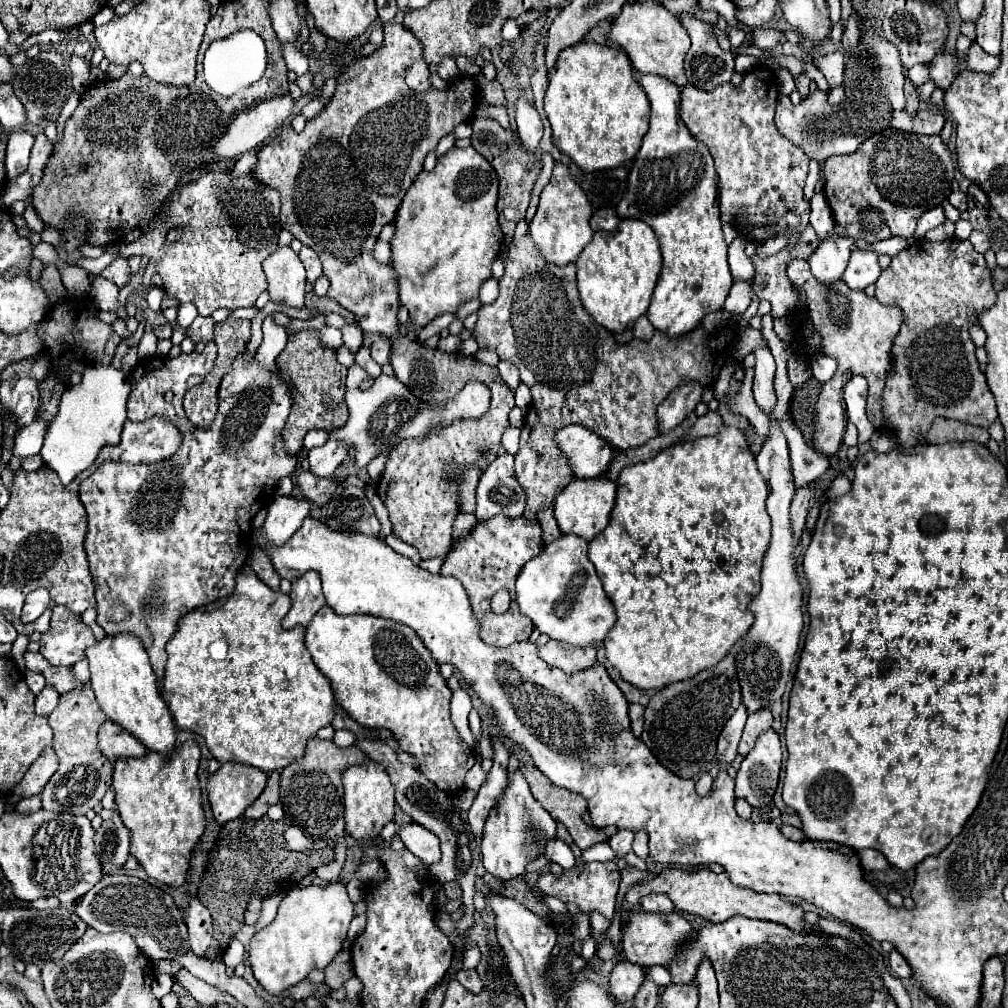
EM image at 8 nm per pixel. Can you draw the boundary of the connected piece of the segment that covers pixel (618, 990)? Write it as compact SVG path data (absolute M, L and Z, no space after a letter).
M622 959L616 963L610 975L610 991L614 993L616 1001L628 1003L638 993L644 981L644 971L640 965L632 965L630 961Z

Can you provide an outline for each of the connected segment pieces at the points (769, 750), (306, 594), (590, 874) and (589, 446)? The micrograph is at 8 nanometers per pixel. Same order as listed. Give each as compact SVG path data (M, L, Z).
M776 731L758 737L756 747L744 757L736 775L736 797L746 799L752 807L762 809L772 801L782 767L782 745Z
M310 571L310 573L304 573L302 577L296 577L292 581L290 599L292 599L292 607L288 615L282 619L284 629L292 629L294 625L306 627L310 619L318 613L318 609L326 605L318 573Z
M606 861L606 863L586 863L586 867L584 867L582 873L576 867L572 867L572 869L564 871L562 877L556 877L552 873L542 873L540 881L538 881L538 889L544 895L558 897L564 903L572 901L572 903L576 903L588 915L592 911L600 911L608 919L612 919L614 913L616 913L618 885L620 885L620 873L618 873L618 865L612 863L612 861Z
M568 425L556 433L556 445L568 457L576 479L602 477L608 469L614 451L594 431L582 425Z

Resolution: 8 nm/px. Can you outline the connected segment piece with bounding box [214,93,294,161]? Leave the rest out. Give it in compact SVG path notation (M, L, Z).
M290 93L282 95L282 97L274 97L274 99L268 99L268 101L262 101L258 103L256 107L240 113L228 127L226 135L218 141L218 145L214 147L214 157L216 161L220 159L230 159L230 157L238 157L254 147L258 147L260 143L264 143L266 139L270 139L276 129L280 129L284 125L284 121L292 115L292 109L294 109L294 99L290 97Z

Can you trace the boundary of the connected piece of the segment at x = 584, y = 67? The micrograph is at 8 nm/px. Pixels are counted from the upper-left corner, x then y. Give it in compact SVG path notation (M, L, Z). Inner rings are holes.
M580 41L578 45L572 45L570 49L564 49L558 55L556 71L552 73L546 91L544 109L552 125L554 145L584 171L610 169L622 165L624 161L634 159L648 131L648 119L650 119L648 97L644 89L638 85L638 81L634 79L632 65L626 53L614 45L600 45L600 43L586 43L586 41Z

